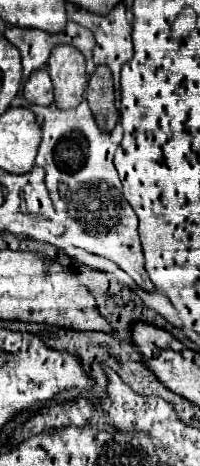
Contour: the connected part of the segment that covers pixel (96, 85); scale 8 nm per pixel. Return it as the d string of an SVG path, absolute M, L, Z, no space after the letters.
M103 65L97 67L97 71L91 75L85 99L89 101L89 109L95 115L95 121L101 131L109 133L119 121L119 111L115 107L115 97L113 97L113 77L109 69Z

